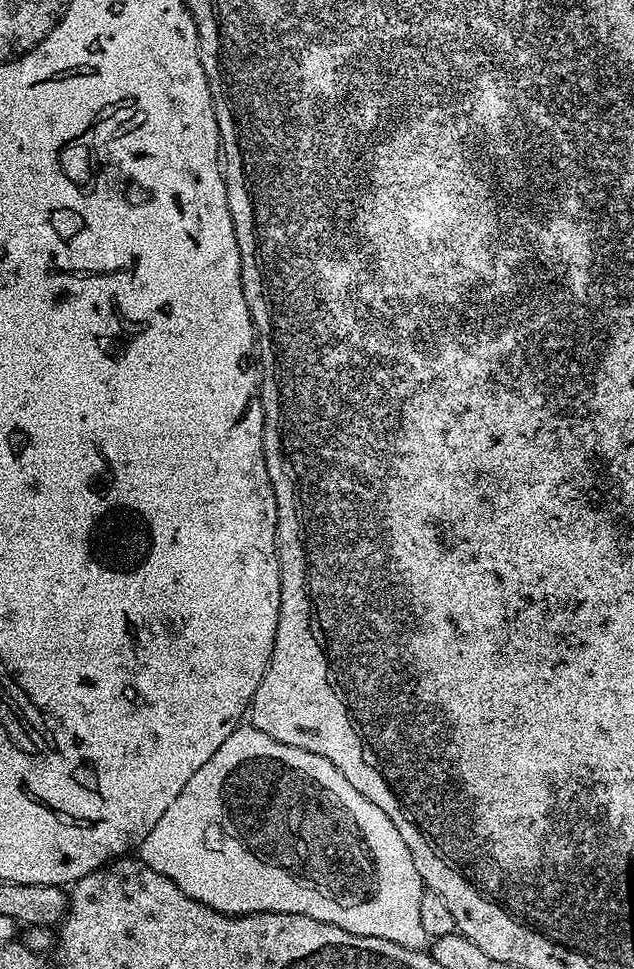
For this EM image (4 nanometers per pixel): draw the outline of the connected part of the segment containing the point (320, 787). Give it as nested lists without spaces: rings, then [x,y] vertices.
[[[241,726],[233,730],[230,738],[214,750],[199,770],[182,786],[182,794],[170,802],[170,807],[162,813],[162,818],[146,834],[146,838],[138,845],[139,859],[146,866],[158,870],[166,878],[170,878],[190,898],[210,906],[227,916],[252,916],[256,912],[281,912],[282,914],[302,914],[306,918],[314,918],[318,922],[326,922],[346,930],[350,934],[369,936],[370,938],[386,938],[390,942],[398,942],[398,946],[424,950],[429,947],[430,937],[422,930],[422,894],[426,891],[424,879],[418,874],[415,858],[410,854],[410,846],[402,842],[402,834],[398,834],[398,826],[386,818],[386,814],[374,802],[370,802],[326,758],[318,754],[310,754],[310,750],[302,750],[298,746],[286,746],[270,734],[262,734],[262,730],[251,726]]]

